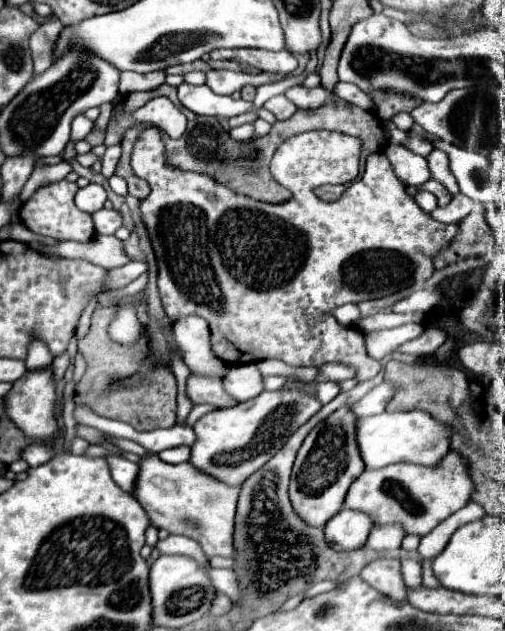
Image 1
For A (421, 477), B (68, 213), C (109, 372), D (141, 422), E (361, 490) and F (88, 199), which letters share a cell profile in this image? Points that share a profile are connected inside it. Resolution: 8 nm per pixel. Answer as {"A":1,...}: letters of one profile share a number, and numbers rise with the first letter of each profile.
{"A":1,"B":2,"C":3,"D":3,"E":1,"F":4}

